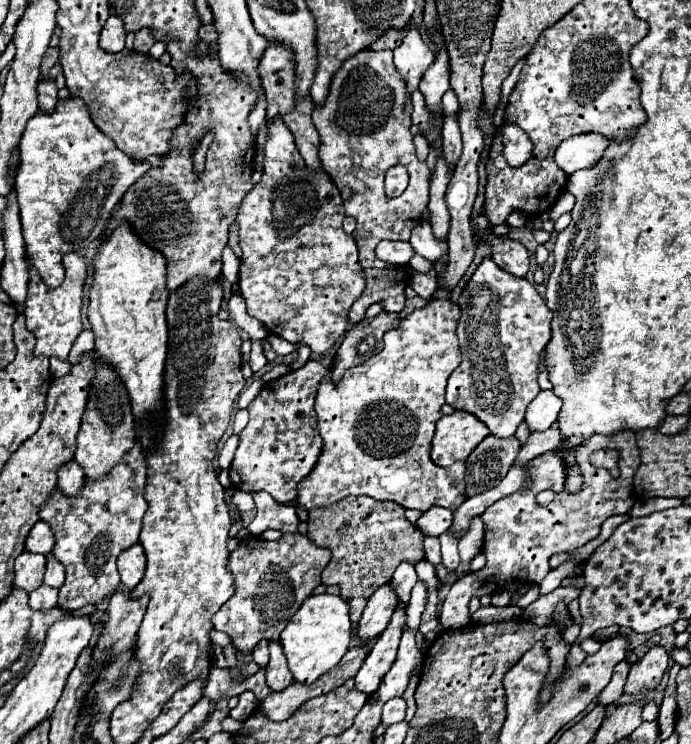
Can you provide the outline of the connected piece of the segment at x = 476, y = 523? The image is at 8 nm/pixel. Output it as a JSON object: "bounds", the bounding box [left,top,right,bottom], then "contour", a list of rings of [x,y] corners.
{"bounds":[458,518,482,574],"contour":[[[474,518],[472,524],[470,524],[470,530],[466,536],[460,538],[458,542],[458,550],[460,550],[460,566],[458,566],[458,572],[462,574],[468,574],[470,572],[470,562],[476,554],[480,554],[482,550],[482,544],[480,544],[480,538],[482,538],[482,520],[480,518]]]}

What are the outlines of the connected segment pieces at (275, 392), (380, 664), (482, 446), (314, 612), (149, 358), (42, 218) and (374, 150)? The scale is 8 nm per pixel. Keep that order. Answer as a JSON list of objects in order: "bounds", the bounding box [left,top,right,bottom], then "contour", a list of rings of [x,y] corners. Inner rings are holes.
[{"bounds":[230,360,328,504],"contour":[[[308,360],[300,370],[288,372],[286,376],[280,376],[278,380],[264,384],[260,394],[250,402],[248,406],[250,422],[240,434],[240,446],[230,466],[230,480],[238,490],[242,492],[264,490],[280,504],[294,502],[298,498],[298,484],[304,480],[306,474],[314,470],[314,464],[318,462],[318,456],[322,452],[322,440],[318,436],[318,422],[314,412],[314,398],[320,380],[326,374],[328,374],[326,366],[322,366],[318,360]]]},{"bounds":[356,608,406,694],"contour":[[[396,608],[388,628],[382,632],[382,636],[378,636],[374,648],[370,650],[370,654],[366,656],[362,668],[356,674],[356,688],[358,692],[364,694],[374,694],[380,686],[380,680],[384,678],[384,674],[390,670],[390,666],[396,660],[396,650],[400,644],[400,636],[402,636],[402,628],[406,624],[406,612],[402,612],[402,608]]]},{"bounds":[466,434,520,496],"contour":[[[490,434],[486,440],[482,440],[466,460],[468,496],[476,496],[498,486],[502,476],[506,476],[506,472],[510,470],[518,452],[520,442],[514,436],[500,440]]]},{"bounds":[280,594,352,684],"contour":[[[320,594],[308,596],[300,610],[290,618],[288,626],[280,634],[280,644],[288,660],[288,668],[296,682],[312,684],[316,678],[332,670],[346,654],[352,640],[352,624],[348,616],[348,606],[340,596]]]},{"bounds":[88,224,170,422],"contour":[[[120,224],[110,238],[98,246],[88,320],[96,336],[98,356],[116,368],[130,394],[136,422],[142,422],[142,414],[162,414],[162,376],[168,350],[164,310],[170,292],[166,288],[164,256],[142,244],[130,230],[130,224]]]},{"bounds":[16,100,150,288],"contour":[[[58,100],[54,112],[36,112],[20,142],[16,196],[30,264],[42,280],[56,288],[64,280],[62,256],[98,240],[122,194],[150,164],[134,164],[90,120],[84,100]],[[62,212],[62,214],[60,214]]]},{"bounds":[312,50,430,324],"contour":[[[364,50],[344,62],[344,66],[332,78],[330,94],[328,94],[324,106],[314,108],[314,112],[312,112],[314,126],[320,132],[322,166],[326,170],[326,174],[334,180],[336,188],[340,190],[346,216],[356,218],[356,230],[352,236],[358,244],[358,252],[360,252],[358,260],[360,260],[360,266],[366,274],[366,288],[364,288],[362,296],[350,308],[350,324],[358,324],[364,318],[366,310],[376,302],[382,304],[382,310],[386,310],[386,312],[402,312],[404,310],[404,302],[406,302],[404,290],[410,282],[410,276],[406,276],[406,272],[402,272],[406,268],[398,268],[396,264],[382,264],[382,260],[378,260],[374,256],[374,248],[378,246],[380,240],[410,240],[410,232],[422,222],[422,212],[428,206],[430,168],[428,168],[428,164],[424,164],[416,158],[416,150],[412,144],[412,132],[410,132],[412,122],[404,114],[406,100],[408,100],[406,82],[402,80],[402,76],[398,76],[398,70],[394,68],[392,50],[382,50],[382,52]],[[394,164],[402,164],[408,168],[410,184],[402,196],[388,198],[384,194],[384,174]]]}]

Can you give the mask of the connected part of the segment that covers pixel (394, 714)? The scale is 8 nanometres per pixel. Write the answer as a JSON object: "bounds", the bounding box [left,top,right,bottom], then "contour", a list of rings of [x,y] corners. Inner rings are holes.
{"bounds":[382,698,406,726],"contour":[[[392,698],[388,700],[388,704],[384,706],[384,712],[382,712],[382,724],[384,726],[392,726],[396,722],[402,722],[406,716],[406,702],[404,698]]]}

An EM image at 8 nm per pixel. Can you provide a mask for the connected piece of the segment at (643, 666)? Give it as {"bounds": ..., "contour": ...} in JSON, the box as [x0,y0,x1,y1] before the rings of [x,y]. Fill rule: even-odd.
{"bounds":[624,646,668,694],"contour":[[[662,646],[650,648],[640,662],[630,666],[630,674],[628,674],[624,692],[638,694],[644,688],[658,686],[666,668],[668,668],[668,652]]]}

